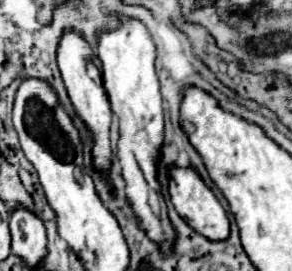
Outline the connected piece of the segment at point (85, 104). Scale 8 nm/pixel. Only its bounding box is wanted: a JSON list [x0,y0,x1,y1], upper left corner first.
[57,29,111,171]

